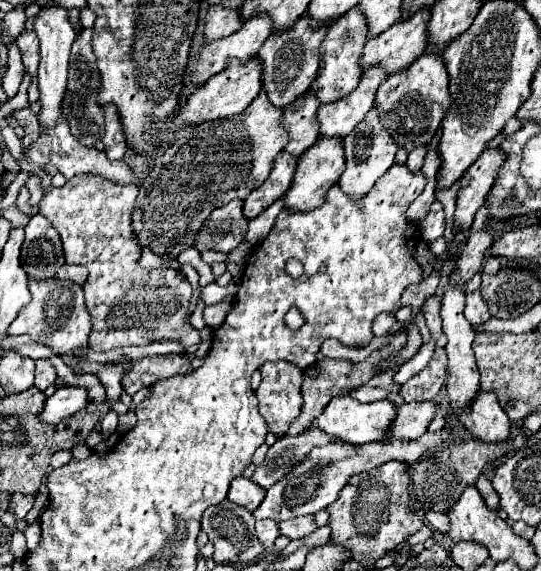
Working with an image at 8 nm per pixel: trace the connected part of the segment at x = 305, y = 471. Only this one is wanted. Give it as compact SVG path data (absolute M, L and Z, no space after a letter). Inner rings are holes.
M441 429L437 433L425 433L423 437L415 441L405 441L405 439L391 439L389 443L365 443L365 445L349 445L349 443L327 443L325 447L315 447L309 453L309 459L305 463L299 463L285 475L285 479L279 479L273 483L273 487L267 489L267 495L259 509L253 511L255 519L273 519L273 521L285 521L285 519L295 519L301 515L313 515L327 505L331 505L337 497L339 491L347 485L347 481L353 475L359 475L363 471L371 471L391 459L413 463L417 461L425 449L441 445L443 441L449 439L453 431L451 429Z

